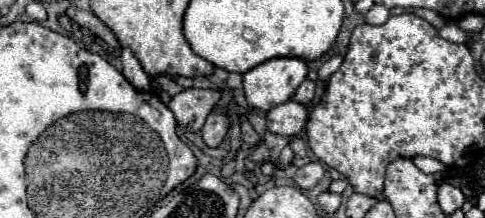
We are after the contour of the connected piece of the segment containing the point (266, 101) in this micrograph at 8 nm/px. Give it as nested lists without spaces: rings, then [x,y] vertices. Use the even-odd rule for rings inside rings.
[[[279,57],[265,61],[243,75],[247,103],[259,111],[269,111],[289,101],[305,77],[307,63],[303,59]]]

